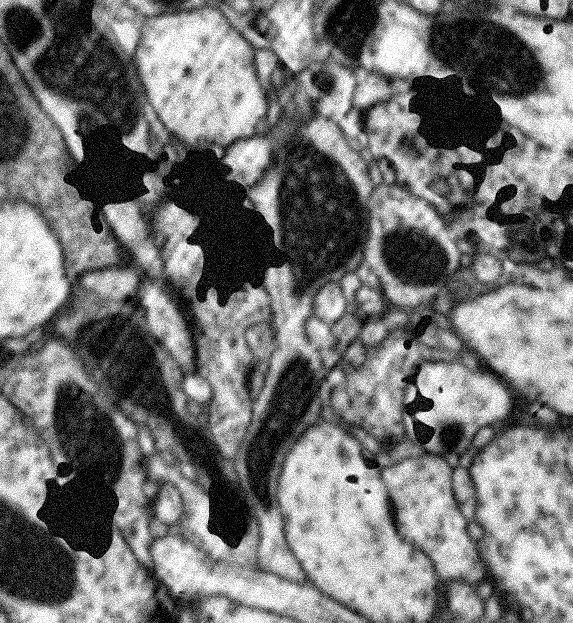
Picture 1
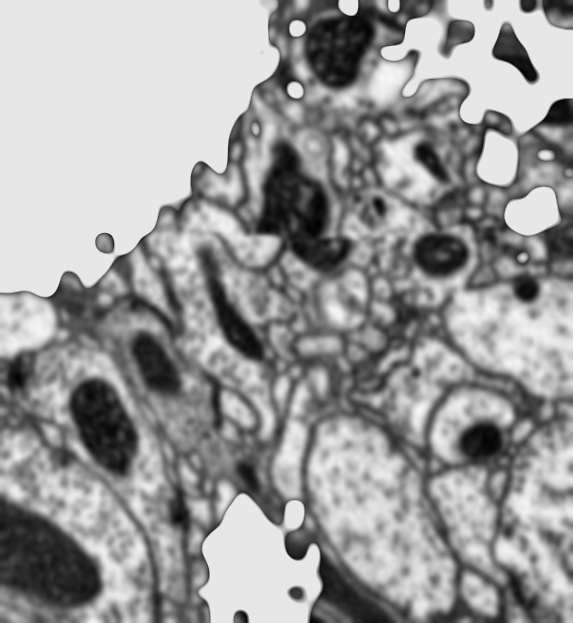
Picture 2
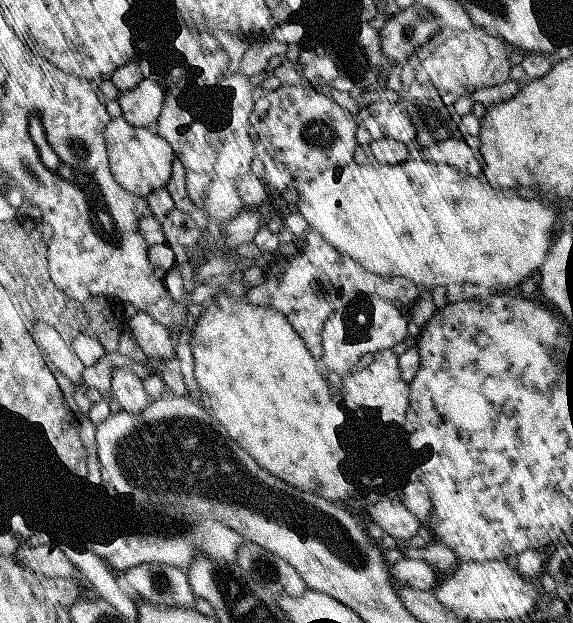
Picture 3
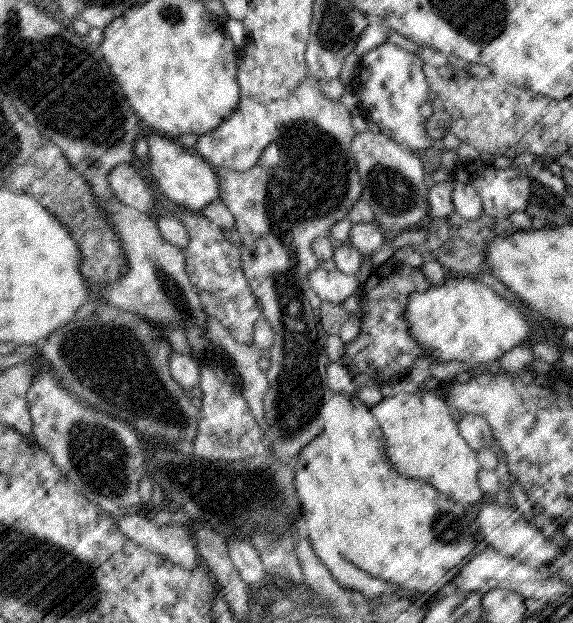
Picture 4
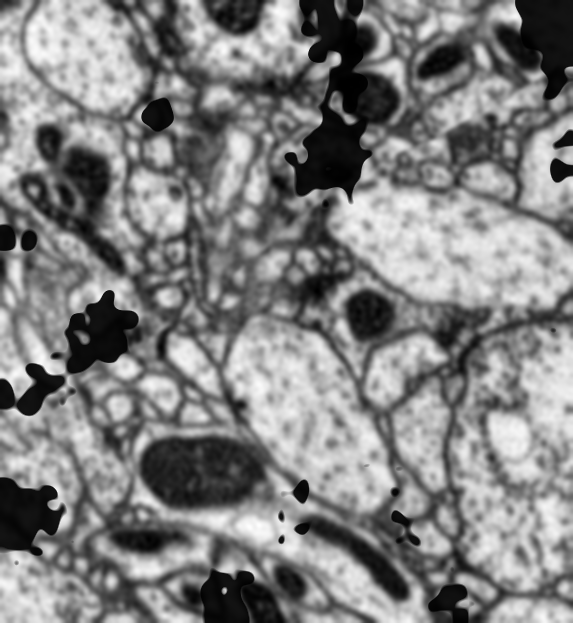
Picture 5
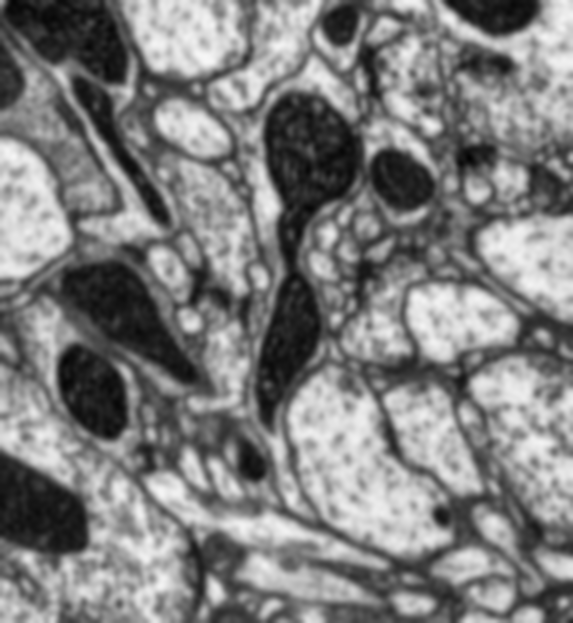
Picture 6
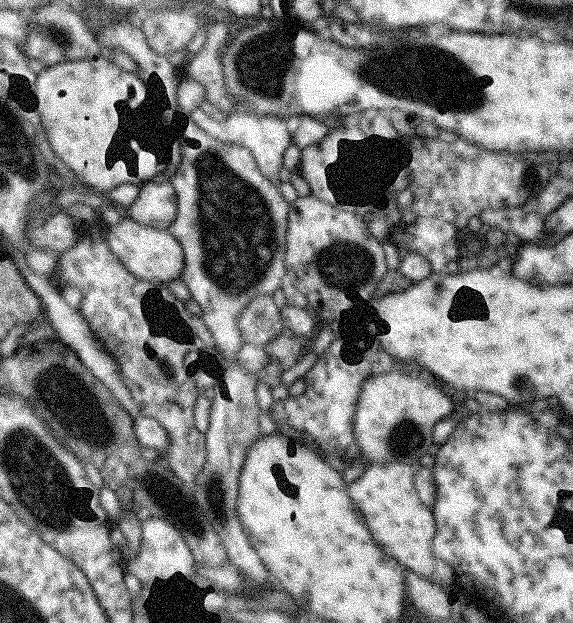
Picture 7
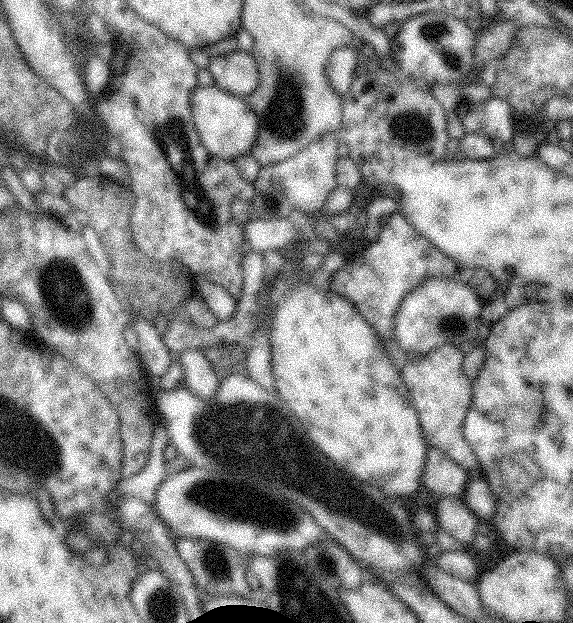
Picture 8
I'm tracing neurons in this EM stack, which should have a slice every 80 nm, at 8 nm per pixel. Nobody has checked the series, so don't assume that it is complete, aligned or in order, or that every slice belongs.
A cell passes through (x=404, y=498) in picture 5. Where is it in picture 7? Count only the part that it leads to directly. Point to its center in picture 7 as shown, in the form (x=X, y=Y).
(x=429, y=598)

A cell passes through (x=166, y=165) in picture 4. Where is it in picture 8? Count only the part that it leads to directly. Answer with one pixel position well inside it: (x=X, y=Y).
(x=228, y=126)

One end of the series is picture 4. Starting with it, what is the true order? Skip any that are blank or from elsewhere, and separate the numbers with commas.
4, 6, 1, 7, 2, 8, 3, 5

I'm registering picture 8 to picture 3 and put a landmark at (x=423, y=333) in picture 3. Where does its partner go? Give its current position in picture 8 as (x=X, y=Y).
(x=495, y=331)

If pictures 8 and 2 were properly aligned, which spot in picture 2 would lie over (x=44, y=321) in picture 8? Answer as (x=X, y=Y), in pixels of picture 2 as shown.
(x=73, y=439)

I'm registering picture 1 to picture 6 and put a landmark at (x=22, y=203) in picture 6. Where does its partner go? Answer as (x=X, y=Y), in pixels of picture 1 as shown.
(x=32, y=257)

